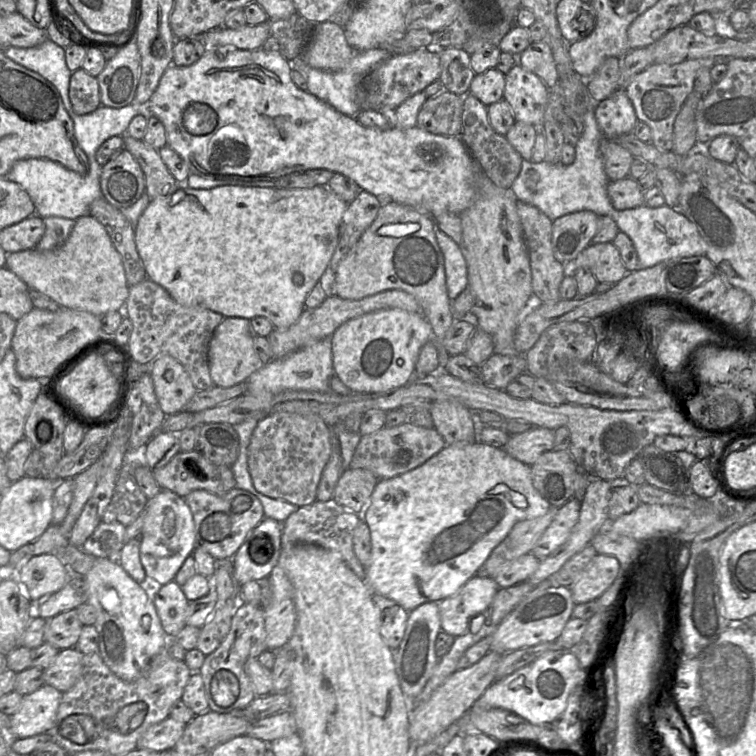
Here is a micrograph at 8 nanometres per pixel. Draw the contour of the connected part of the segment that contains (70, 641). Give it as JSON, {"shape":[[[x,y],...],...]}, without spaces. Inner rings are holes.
{"shape":[[[76,608],[59,613],[47,619],[44,628],[44,642],[59,650],[74,647],[83,626]]]}

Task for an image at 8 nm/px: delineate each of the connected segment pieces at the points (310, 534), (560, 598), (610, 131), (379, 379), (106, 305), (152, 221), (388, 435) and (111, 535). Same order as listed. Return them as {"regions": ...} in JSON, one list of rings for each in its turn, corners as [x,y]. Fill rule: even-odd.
{"regions":[[[[333,498],[327,501],[314,501],[309,505],[299,507],[283,522],[281,548],[287,542],[313,544],[340,553],[348,567],[360,579],[365,580],[365,568],[362,566],[353,550],[353,533],[360,516],[335,502]]],[[[547,579],[537,585],[502,620],[491,635],[490,651],[506,654],[524,647],[556,641],[568,620],[572,618],[575,605],[569,587],[551,586]]],[[[618,89],[608,98],[598,102],[594,107],[594,114],[603,137],[611,140],[632,132],[638,121],[624,89]]],[[[387,308],[362,314],[340,325],[331,335],[334,373],[352,392],[381,393],[404,386],[414,377],[422,346],[436,341],[422,314]]],[[[90,215],[75,220],[69,237],[60,247],[7,253],[5,267],[29,288],[47,295],[60,307],[86,311],[96,316],[123,310],[129,295],[121,256],[105,227]]],[[[185,182],[177,184],[174,192],[150,201],[134,227],[135,244],[147,278],[162,286],[180,305],[206,308],[223,317],[251,320],[264,316],[274,329],[283,330],[298,320],[307,295],[328,267],[347,205],[327,186],[194,189]],[[297,272],[304,278],[300,285],[292,281]]],[[[407,420],[400,425],[383,427],[361,436],[349,468],[364,468],[374,473],[378,479],[388,479],[420,466],[445,445],[444,439],[434,427],[417,426]]],[[[115,521],[101,522],[81,546],[82,551],[96,558],[115,558],[125,542],[126,527]]]]}

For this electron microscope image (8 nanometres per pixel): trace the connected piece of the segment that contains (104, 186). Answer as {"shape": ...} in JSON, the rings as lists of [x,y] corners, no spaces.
{"shape":[[[127,149],[116,152],[102,166],[100,187],[104,198],[118,209],[132,206],[144,194],[144,172]]]}

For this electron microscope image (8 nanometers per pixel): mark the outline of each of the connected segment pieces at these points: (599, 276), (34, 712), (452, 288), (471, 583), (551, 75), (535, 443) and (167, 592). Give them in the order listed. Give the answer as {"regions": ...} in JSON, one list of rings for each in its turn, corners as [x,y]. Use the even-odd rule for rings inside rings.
{"regions":[[[[612,242],[591,243],[574,259],[574,264],[587,267],[598,283],[616,284],[628,273],[618,249]]],[[[42,685],[36,691],[23,696],[19,708],[10,716],[10,729],[17,739],[47,733],[54,725],[61,697],[62,692],[50,685]]],[[[437,227],[435,236],[444,257],[447,294],[454,300],[468,286],[467,263],[460,246]]],[[[489,576],[471,577],[455,595],[438,602],[441,629],[453,637],[463,635],[470,621],[490,605],[498,590]]],[[[547,41],[531,42],[517,57],[517,63],[524,69],[536,74],[553,90],[558,80],[556,64]]],[[[532,426],[522,433],[510,435],[503,449],[526,465],[533,464],[544,452],[554,450],[554,430]]],[[[174,580],[158,586],[151,593],[163,630],[169,638],[174,637],[186,625],[189,600]]]]}

